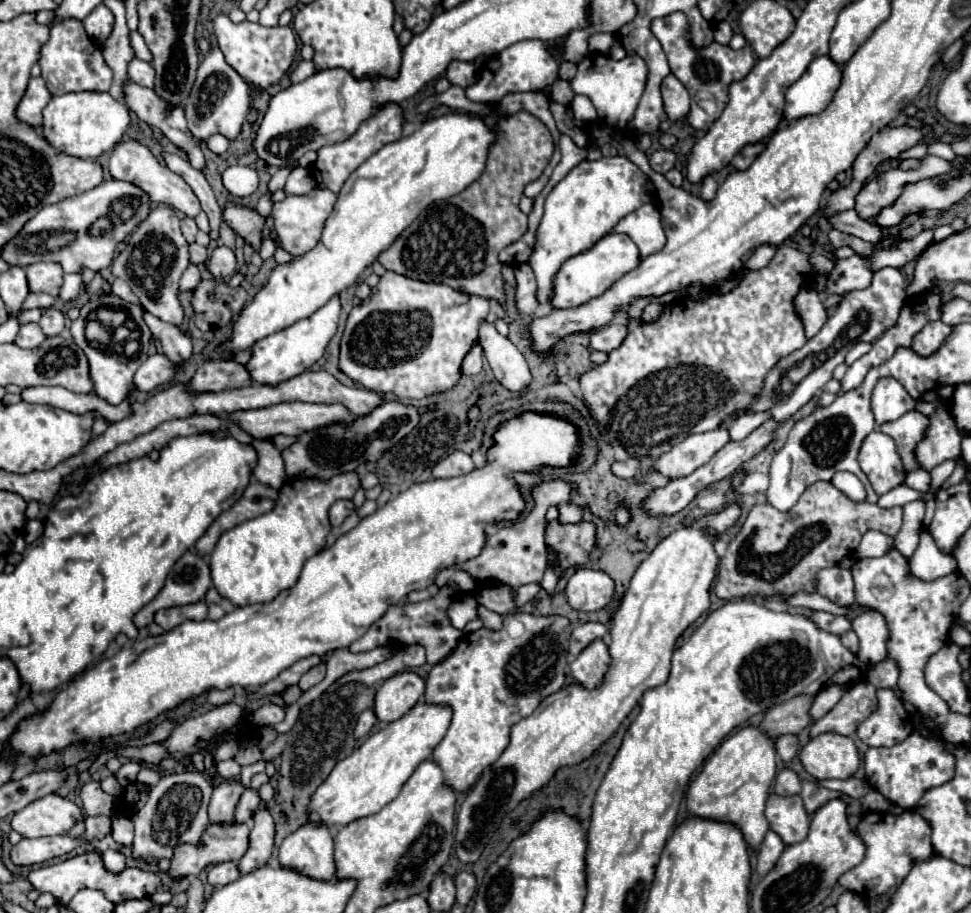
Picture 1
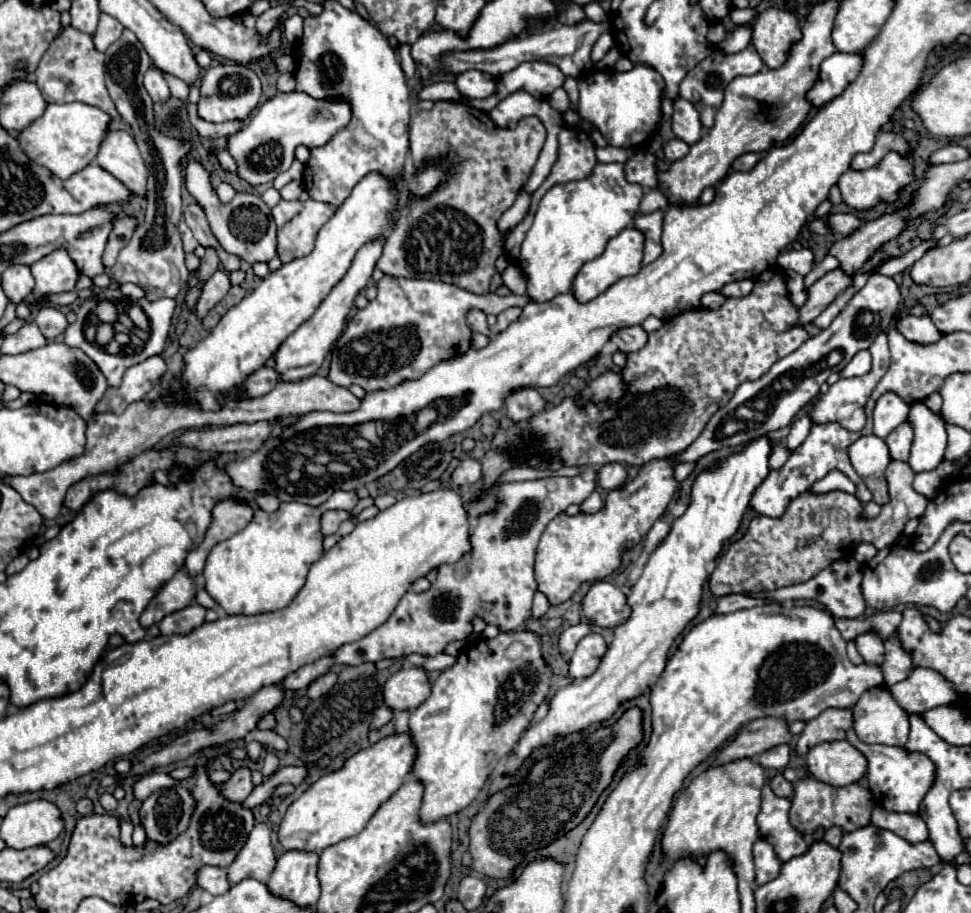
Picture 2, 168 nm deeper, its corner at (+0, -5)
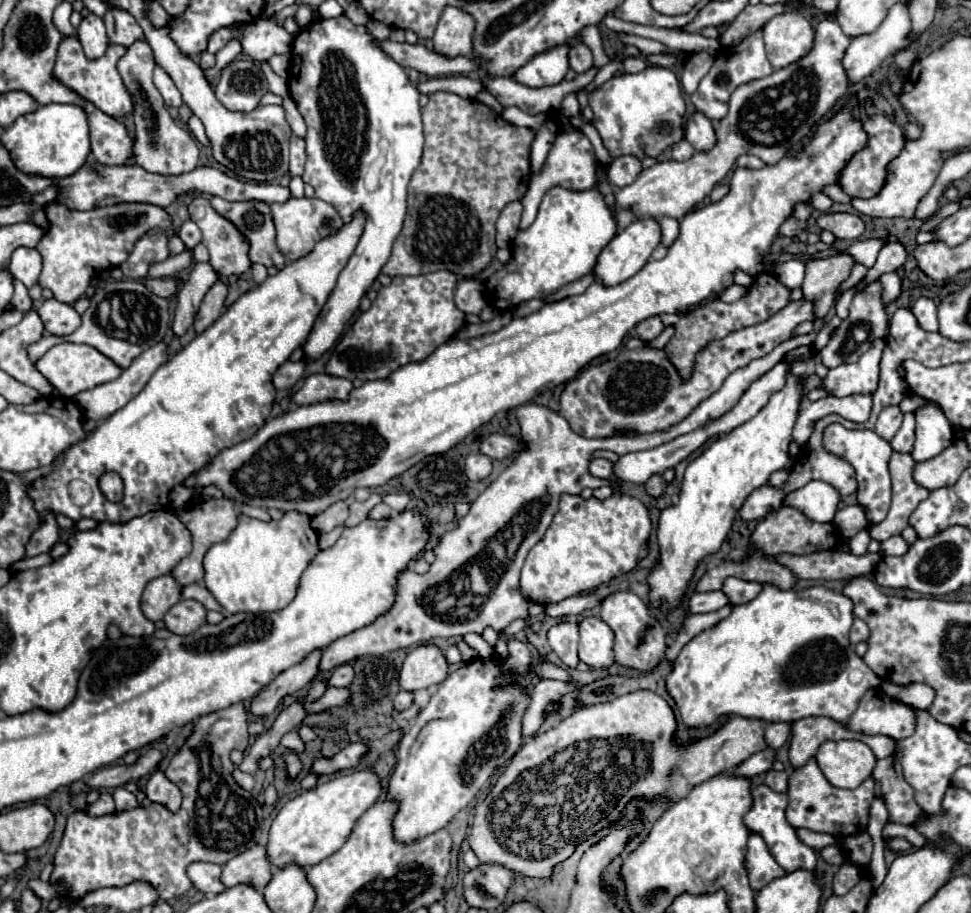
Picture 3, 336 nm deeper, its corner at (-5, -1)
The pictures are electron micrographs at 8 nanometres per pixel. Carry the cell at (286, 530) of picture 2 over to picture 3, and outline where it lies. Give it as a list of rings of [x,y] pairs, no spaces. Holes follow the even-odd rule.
[[[287,511],[279,521],[275,519],[261,521],[247,515],[239,515],[239,525],[229,535],[229,539],[213,545],[205,555],[205,561],[203,561],[205,585],[213,593],[213,597],[221,603],[221,607],[227,609],[229,613],[279,611],[295,599],[299,579],[317,553],[319,553],[319,537],[311,527],[311,517],[305,513]]]

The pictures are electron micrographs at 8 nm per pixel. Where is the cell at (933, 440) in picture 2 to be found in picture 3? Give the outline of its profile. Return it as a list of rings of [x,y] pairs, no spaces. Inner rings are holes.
[[[933,403],[923,405],[923,409],[915,411],[915,419],[917,419],[917,439],[911,455],[917,463],[933,459],[955,441],[951,423],[937,405]]]

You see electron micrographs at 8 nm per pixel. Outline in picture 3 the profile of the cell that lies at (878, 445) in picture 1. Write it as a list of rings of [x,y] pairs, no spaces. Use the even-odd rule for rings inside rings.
[[[829,425],[825,429],[823,445],[829,453],[843,457],[845,461],[849,461],[855,467],[857,481],[859,481],[857,503],[867,509],[869,523],[883,521],[883,517],[887,515],[889,503],[891,503],[891,477],[889,477],[889,469],[887,469],[887,461],[893,453],[891,445],[883,437],[879,437],[875,431],[869,431],[869,429],[851,431],[851,429],[845,429],[841,425]]]

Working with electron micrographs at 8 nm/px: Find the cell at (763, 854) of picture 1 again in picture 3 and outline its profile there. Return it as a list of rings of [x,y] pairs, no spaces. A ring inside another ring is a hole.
[[[751,833],[751,837],[749,837],[745,865],[747,865],[749,883],[751,883],[753,891],[759,891],[769,881],[785,875],[785,869],[773,859],[773,855],[769,853],[763,837],[757,835],[757,833]]]

